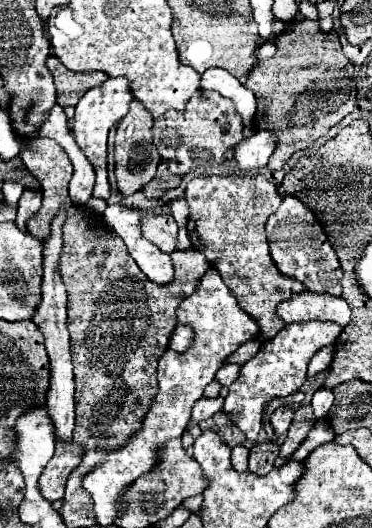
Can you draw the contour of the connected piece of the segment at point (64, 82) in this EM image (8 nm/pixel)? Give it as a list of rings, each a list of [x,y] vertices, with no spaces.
[[[54,55],[48,57],[46,67],[50,69],[50,73],[54,77],[56,103],[60,107],[76,105],[86,91],[90,91],[94,85],[100,85],[102,81],[108,79],[108,75],[102,73],[102,71],[96,71],[96,73],[74,73],[74,71],[66,69],[62,65],[62,61],[58,61],[58,57],[54,57]]]

